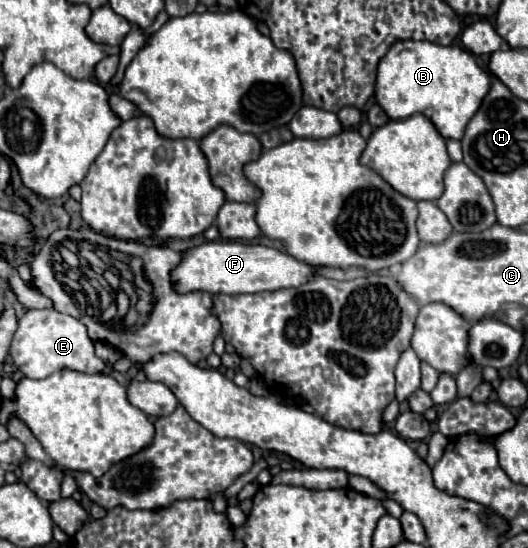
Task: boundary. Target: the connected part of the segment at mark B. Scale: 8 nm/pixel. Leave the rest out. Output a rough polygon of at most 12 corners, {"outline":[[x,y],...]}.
{"outline":[[399,41],[379,63],[389,119],[461,139],[489,87],[465,49]]}

